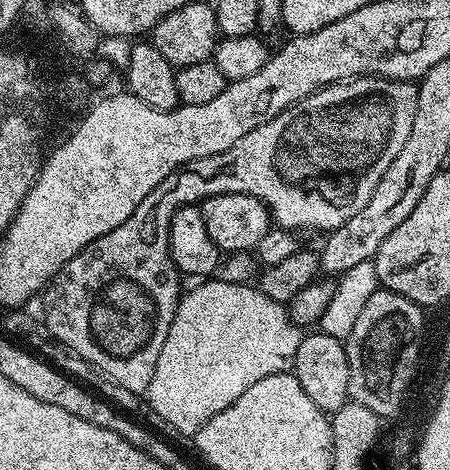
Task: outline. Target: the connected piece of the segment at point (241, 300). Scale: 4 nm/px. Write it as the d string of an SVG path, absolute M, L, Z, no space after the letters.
M216 277L198 283L201 283L198 287L193 287L190 291L188 288L177 304L177 312L171 321L171 329L167 333L167 341L163 341L163 353L159 353L159 361L155 365L155 377L151 377L151 385L147 392L150 409L167 426L174 427L179 434L189 435L189 437L196 436L198 429L207 421L211 421L211 417L215 417L215 413L223 413L223 409L227 409L227 405L239 401L239 397L243 397L243 393L247 393L247 389L251 389L251 385L255 385L255 381L263 381L263 377L292 372L295 353L299 349L303 334L302 328L290 318L290 312L282 304L271 301L271 297L264 295L256 286L249 283L229 284L227 281Z

